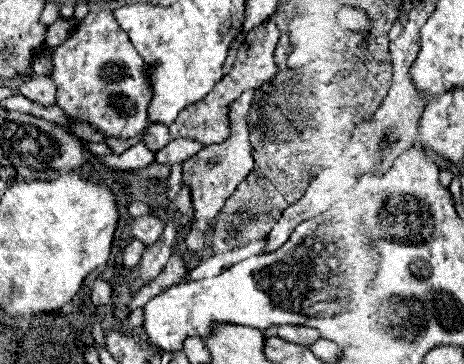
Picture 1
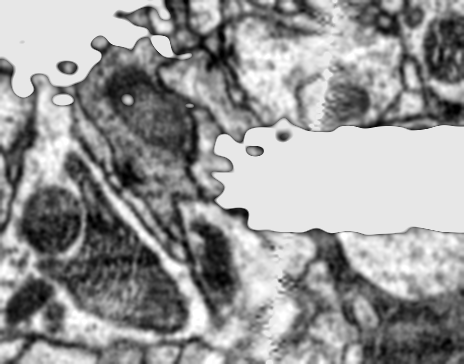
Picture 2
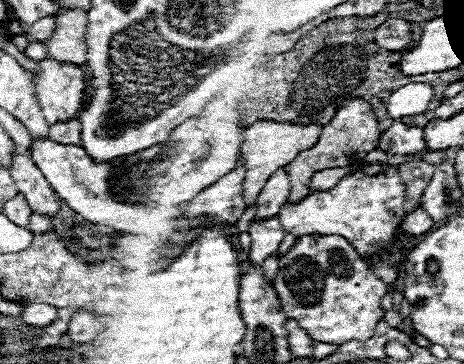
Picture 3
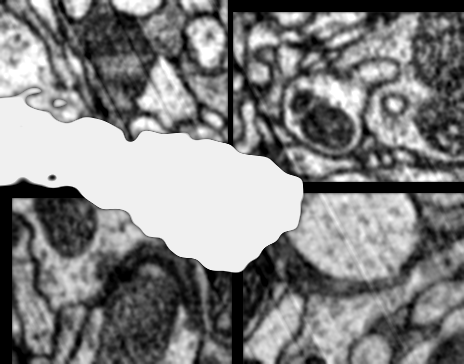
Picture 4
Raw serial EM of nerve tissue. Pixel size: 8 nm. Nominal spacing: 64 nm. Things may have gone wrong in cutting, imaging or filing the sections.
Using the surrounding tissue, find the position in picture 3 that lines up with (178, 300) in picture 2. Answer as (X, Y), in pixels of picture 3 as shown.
(121, 140)

